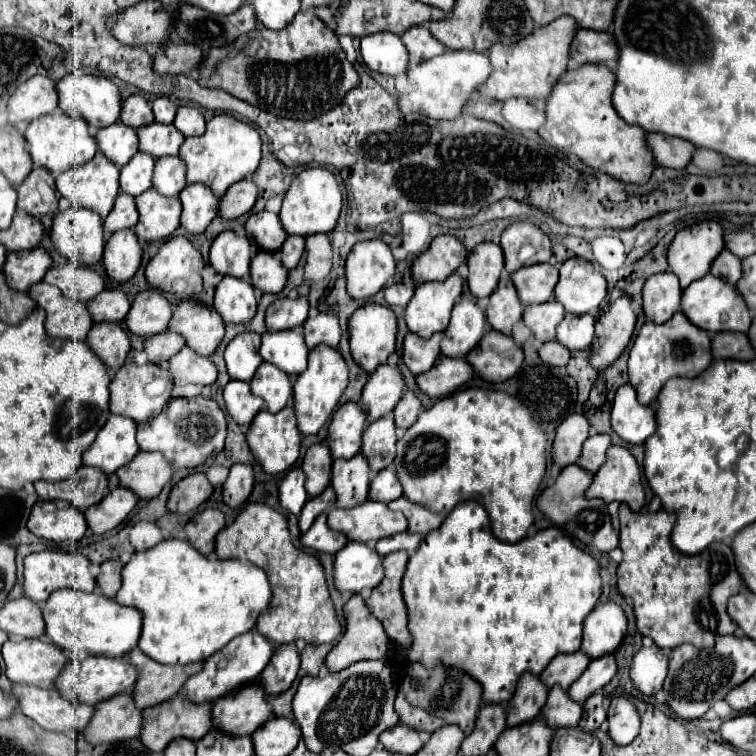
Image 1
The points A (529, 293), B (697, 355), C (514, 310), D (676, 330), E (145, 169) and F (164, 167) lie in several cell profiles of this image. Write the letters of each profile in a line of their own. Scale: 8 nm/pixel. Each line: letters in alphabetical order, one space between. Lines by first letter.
A
B D
C
E
F

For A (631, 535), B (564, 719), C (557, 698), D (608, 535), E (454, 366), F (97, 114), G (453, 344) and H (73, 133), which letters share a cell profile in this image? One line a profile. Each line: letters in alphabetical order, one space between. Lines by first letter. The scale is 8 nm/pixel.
A
B C
D
E
F
G
H

